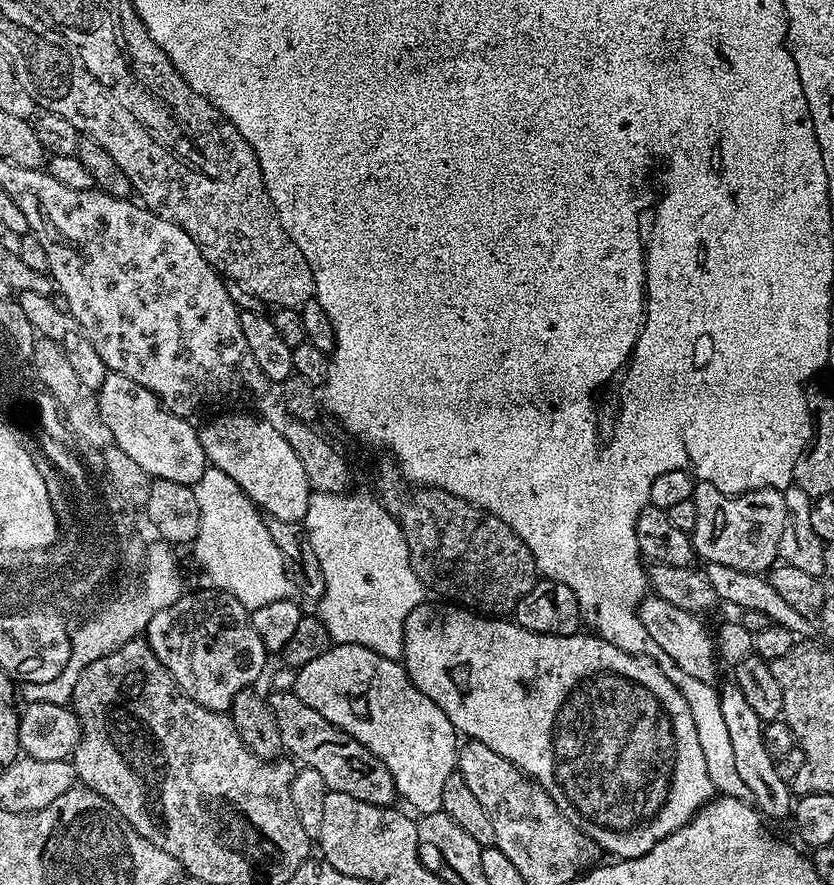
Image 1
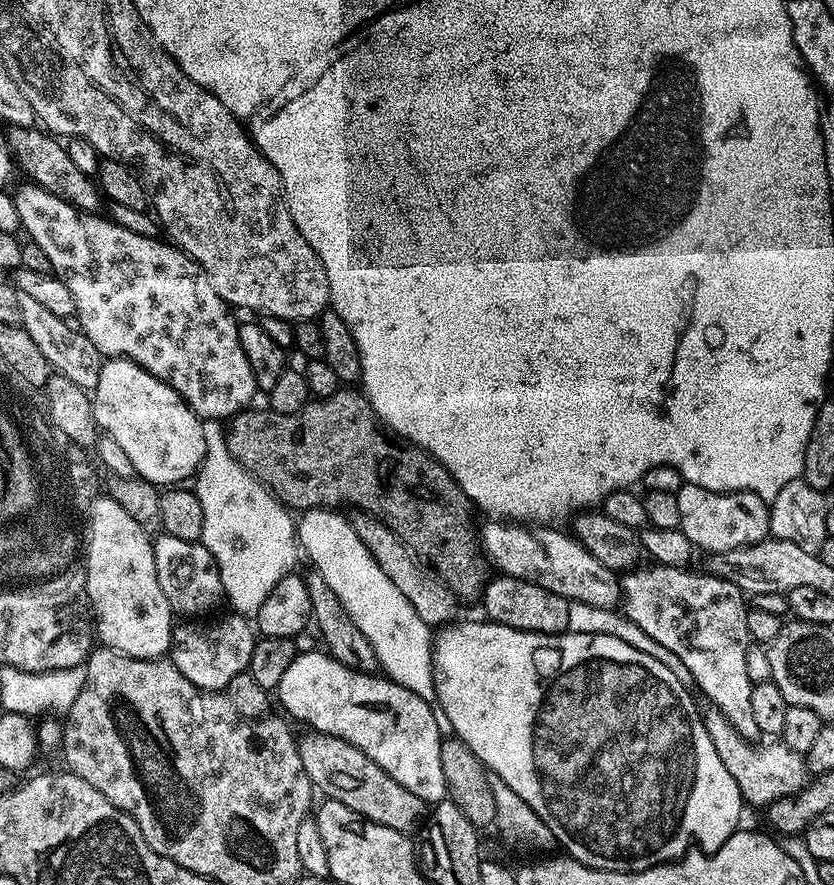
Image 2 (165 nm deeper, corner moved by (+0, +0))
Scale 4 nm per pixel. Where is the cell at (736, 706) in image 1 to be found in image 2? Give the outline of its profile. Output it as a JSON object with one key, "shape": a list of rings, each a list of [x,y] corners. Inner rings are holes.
{"shape":[[[642,566],[623,577],[622,600],[623,603],[626,602],[627,619],[642,629],[651,640],[666,646],[666,650],[682,658],[682,666],[686,666],[686,670],[690,670],[692,675],[692,684],[700,687],[701,694],[716,707],[713,709],[724,716],[726,722],[730,722],[730,726],[742,738],[759,741],[761,735],[758,725],[754,723],[754,706],[750,703],[753,682],[746,674],[746,650],[750,643],[746,630],[746,614],[750,608],[746,603],[745,592],[734,582],[715,574],[702,576],[688,568],[652,568],[644,569]]]}

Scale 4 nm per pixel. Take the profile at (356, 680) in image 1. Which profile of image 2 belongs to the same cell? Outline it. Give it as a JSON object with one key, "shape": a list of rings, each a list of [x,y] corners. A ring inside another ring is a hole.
{"shape":[[[301,651],[282,674],[278,695],[287,715],[293,721],[308,724],[304,726],[309,729],[350,742],[382,766],[394,782],[422,798],[425,805],[435,806],[445,799],[448,791],[440,761],[442,737],[433,705],[383,674],[359,672],[338,662],[327,651],[319,651]]]}

